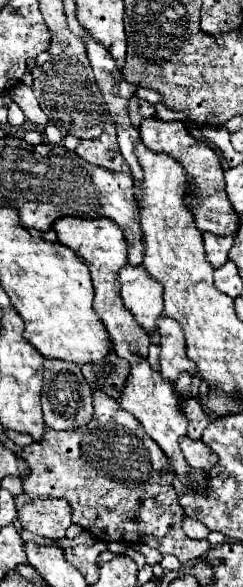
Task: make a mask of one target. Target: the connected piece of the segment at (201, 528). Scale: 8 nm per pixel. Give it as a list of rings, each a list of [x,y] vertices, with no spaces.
[[[184,517],[182,529],[184,529],[184,533],[186,533],[190,539],[206,539],[208,533],[210,533],[210,529],[208,529],[204,523],[194,521],[194,519],[190,519],[190,517]]]

